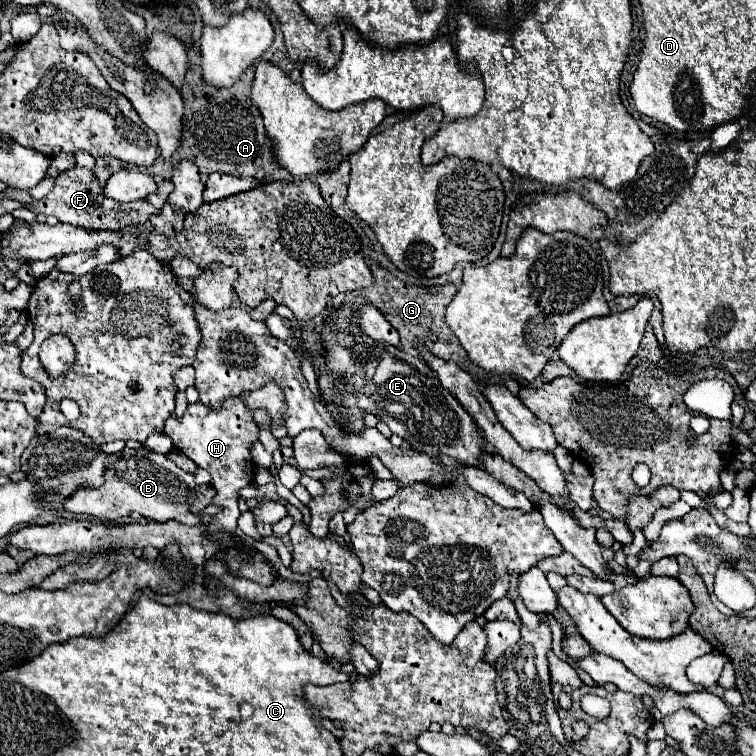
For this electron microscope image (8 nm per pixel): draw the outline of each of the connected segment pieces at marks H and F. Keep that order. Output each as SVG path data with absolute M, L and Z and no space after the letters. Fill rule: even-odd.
M239 398L223 400L221 408L213 410L203 402L187 404L187 410L183 416L169 416L165 420L163 434L173 440L175 450L185 454L189 460L193 460L199 468L205 468L211 474L211 486L217 490L213 504L223 506L223 512L213 516L209 528L211 530L227 530L235 532L231 522L237 522L237 490L243 486L249 486L253 480L253 464L250 449L257 438L259 428L255 424L253 414L247 412L245 404Z
M71 168L65 170L57 176L55 180L55 188L53 192L39 200L39 202L31 202L31 212L35 214L45 214L45 216L55 216L59 222L63 224L71 224L71 226L79 226L79 228L95 228L95 230L121 230L125 226L139 226L145 224L149 220L151 214L155 214L157 210L147 202L147 200L137 200L131 204L119 204L119 202L111 202L103 196L103 190L97 184L97 178L93 172L89 172L87 168Z

